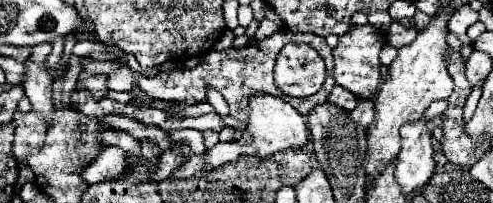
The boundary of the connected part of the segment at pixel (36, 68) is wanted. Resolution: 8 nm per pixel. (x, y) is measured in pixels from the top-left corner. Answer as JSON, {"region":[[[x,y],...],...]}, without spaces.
{"region":[[[37,45],[33,47],[33,53],[29,61],[25,63],[25,95],[31,101],[31,111],[39,113],[47,127],[51,127],[53,117],[55,117],[55,105],[51,99],[51,83],[53,79],[45,71],[45,57],[51,53],[51,45]]]}

